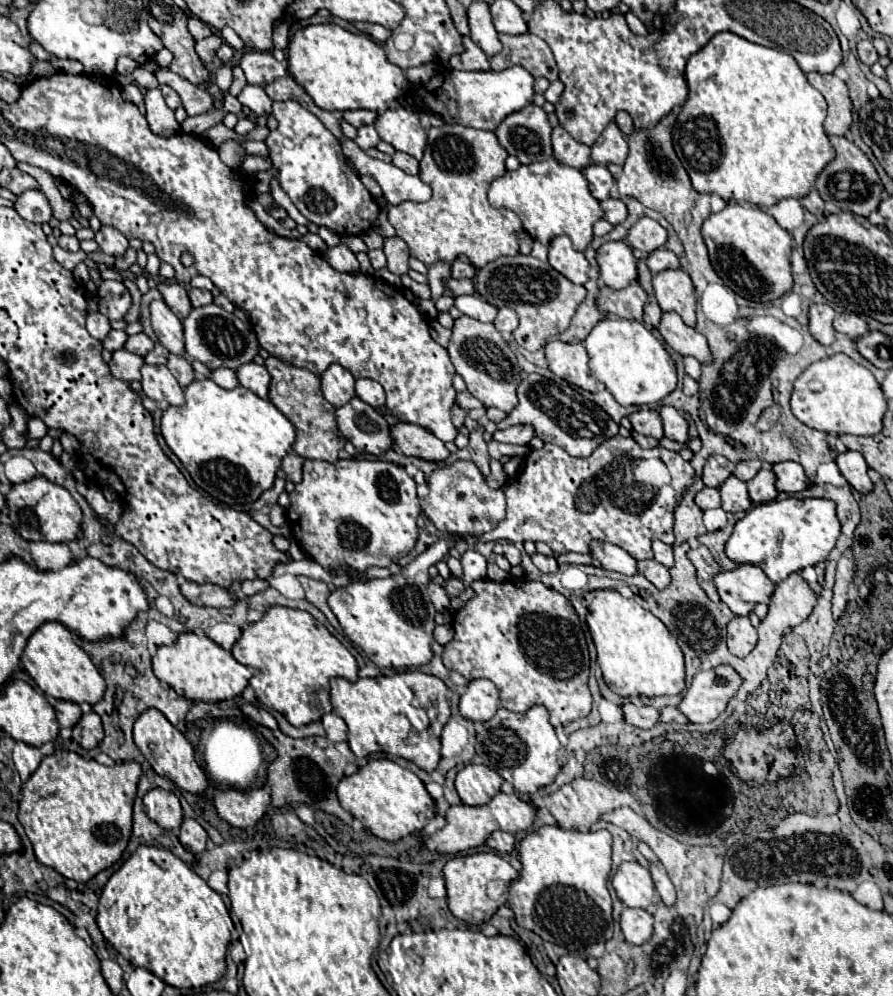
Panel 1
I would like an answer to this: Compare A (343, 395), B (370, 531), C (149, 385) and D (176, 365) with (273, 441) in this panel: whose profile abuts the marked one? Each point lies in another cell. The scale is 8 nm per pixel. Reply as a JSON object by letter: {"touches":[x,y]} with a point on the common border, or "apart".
{"A":"apart","B":"apart","C":{"touches":[179,405]},"D":{"touches":[190,382]}}

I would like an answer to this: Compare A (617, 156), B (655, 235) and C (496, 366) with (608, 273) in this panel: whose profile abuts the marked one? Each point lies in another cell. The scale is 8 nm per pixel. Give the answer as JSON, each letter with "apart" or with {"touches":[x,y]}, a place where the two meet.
{"A":"apart","B":{"touches":[629,245]},"C":"apart"}

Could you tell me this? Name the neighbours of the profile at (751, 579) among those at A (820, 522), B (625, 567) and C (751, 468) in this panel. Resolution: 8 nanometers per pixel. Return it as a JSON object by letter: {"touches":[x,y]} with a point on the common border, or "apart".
{"A":{"touches":[760,569]},"B":"apart","C":"apart"}

